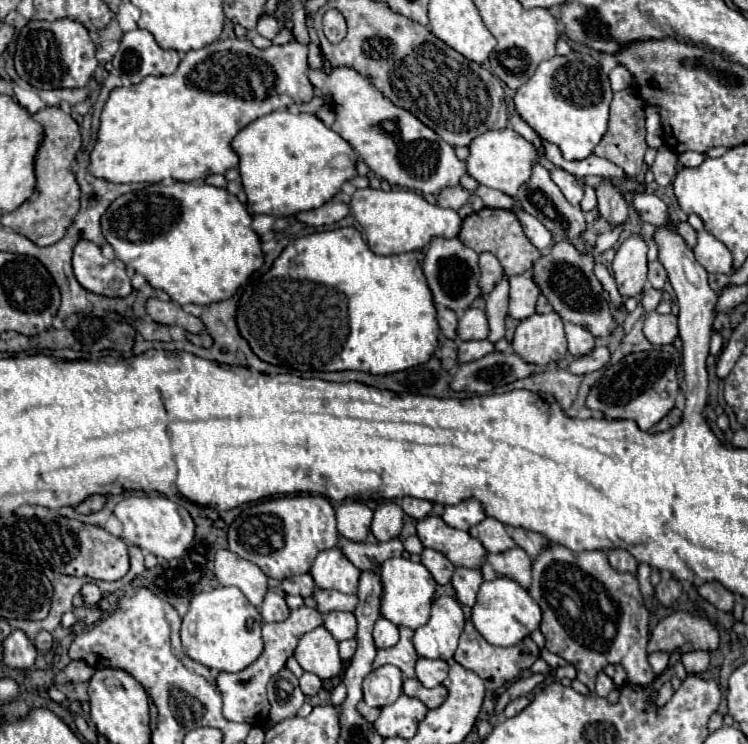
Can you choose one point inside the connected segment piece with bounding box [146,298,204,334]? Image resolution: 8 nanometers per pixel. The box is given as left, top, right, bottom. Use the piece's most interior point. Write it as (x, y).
(167, 313)

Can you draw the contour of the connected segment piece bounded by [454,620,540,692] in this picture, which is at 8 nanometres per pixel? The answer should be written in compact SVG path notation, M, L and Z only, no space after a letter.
M468 620L468 622L466 622L466 628L464 628L462 636L460 636L460 644L458 644L458 650L456 650L456 654L454 654L454 660L456 660L458 664L462 664L464 668L476 672L476 674L484 680L486 688L494 692L494 690L502 688L504 684L516 680L516 678L522 676L524 672L528 672L530 666L536 662L538 656L540 656L540 648L534 644L532 638L524 638L524 640L520 640L518 644L508 646L508 648L492 646L492 644L488 644L488 642L482 638L482 634L480 634L480 632L474 628L474 624Z

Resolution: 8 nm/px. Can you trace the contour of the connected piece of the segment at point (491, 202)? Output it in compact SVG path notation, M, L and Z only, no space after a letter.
M478 186L472 194L480 196L486 208L504 208L504 210L510 210L514 206L514 198L512 196L506 196L506 194L498 192L498 190L492 190L492 188L486 188L486 186Z

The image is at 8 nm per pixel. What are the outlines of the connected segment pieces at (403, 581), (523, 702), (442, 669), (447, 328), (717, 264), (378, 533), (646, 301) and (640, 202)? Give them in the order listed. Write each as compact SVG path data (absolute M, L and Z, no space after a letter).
M388 558L382 564L382 598L380 612L396 626L406 626L416 630L424 626L430 618L430 606L434 600L436 584L424 564L416 564L406 558Z
M522 696L522 698L516 698L516 700L512 700L506 708L504 708L504 716L506 718L512 718L512 716L516 716L518 712L522 712L526 706L528 706L528 698L526 696Z
M420 658L416 664L416 678L426 686L434 688L440 686L448 676L448 664L444 660L428 660Z
M436 308L436 314L438 314L440 332L442 332L446 338L456 338L456 324L458 324L456 312L452 312L450 308Z
M700 230L696 234L698 234L698 242L694 246L694 256L706 268L706 272L730 274L732 272L732 256L730 256L728 248L704 230Z
M386 502L386 504L378 506L374 510L374 518L372 518L372 524L370 524L372 534L380 542L396 538L402 530L402 516L404 516L404 512L396 502Z
M648 286L648 288L644 290L644 296L642 296L642 306L644 306L644 310L646 310L646 312L656 310L656 306L660 304L660 298L662 298L662 292L658 292L656 288Z
M634 194L632 198L632 206L634 210L638 212L640 220L642 222L648 222L652 226L658 226L658 224L666 224L668 218L668 210L666 210L666 204L656 196L656 194Z

